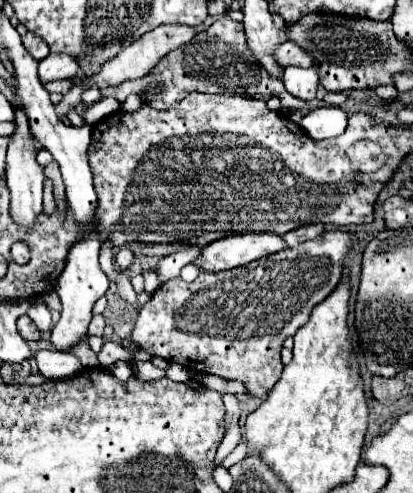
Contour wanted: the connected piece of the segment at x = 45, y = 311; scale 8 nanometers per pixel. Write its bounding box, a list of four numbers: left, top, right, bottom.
[28,301,50,329]

